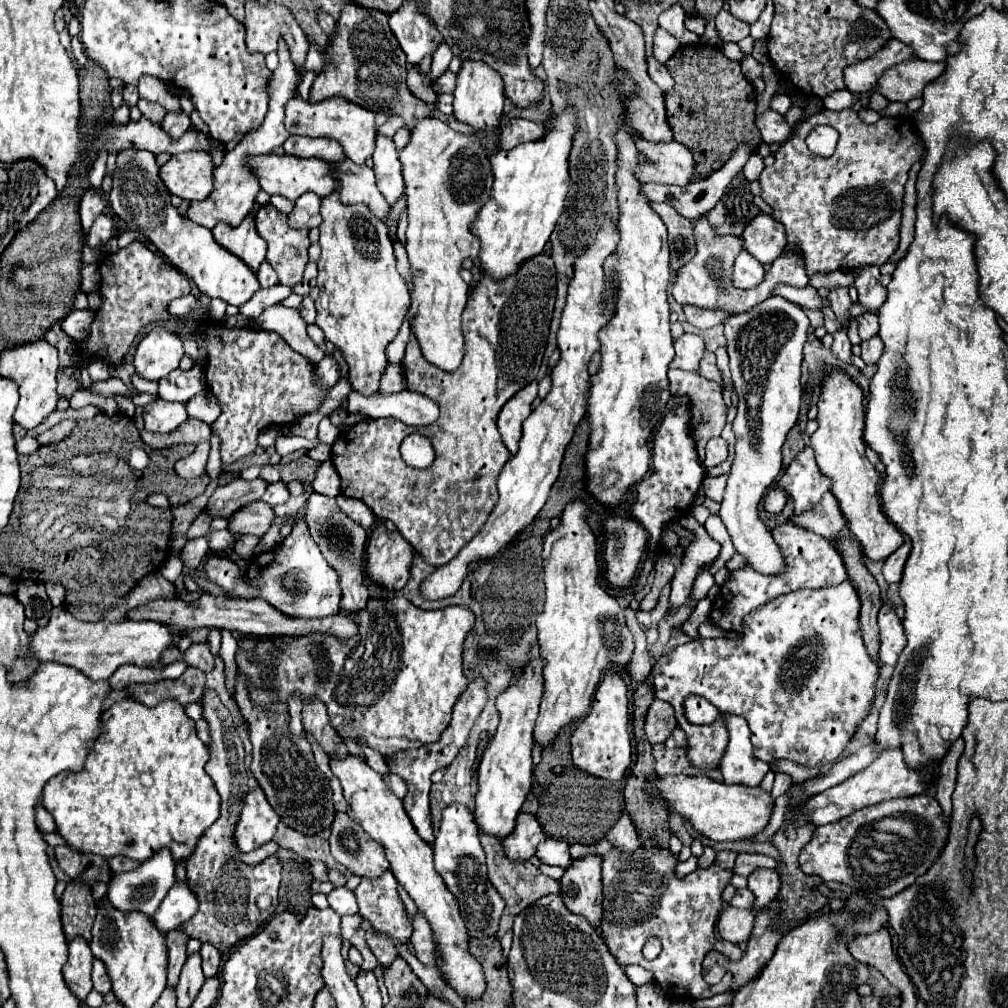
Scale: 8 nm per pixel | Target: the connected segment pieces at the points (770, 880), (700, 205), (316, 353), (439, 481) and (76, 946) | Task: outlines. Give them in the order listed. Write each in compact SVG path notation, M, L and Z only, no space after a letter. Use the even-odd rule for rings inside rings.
M760 868L760 870L752 872L748 876L748 890L756 896L752 910L758 912L758 910L766 908L772 900L778 898L778 890L780 890L778 872L768 870L768 868Z
M740 148L740 150L734 152L734 158L730 158L728 164L722 166L718 172L714 172L710 178L694 180L694 182L690 182L690 186L668 186L668 184L654 184L654 182L648 182L648 184L642 184L642 194L644 194L648 200L652 200L652 202L666 202L666 204L670 204L670 206L676 208L678 214L682 214L682 216L688 218L688 220L694 220L694 218L698 218L698 216L710 212L710 210L716 206L716 202L718 202L718 200L722 198L722 194L726 192L730 180L744 168L744 164L746 164L748 158L750 158L750 152L748 152L746 148Z
M274 304L270 308L266 308L256 320L254 320L256 328L262 330L276 330L276 334L280 334L294 352L298 354L306 354L306 358L310 358L310 362L318 364L324 358L324 352L308 338L306 334L306 322L300 318L296 308L286 308L282 304Z
M540 254L530 262L524 262L520 270L522 272L518 276L510 276L500 282L494 282L488 276L480 278L462 314L466 354L456 372L446 374L430 362L426 362L416 338L410 336L406 356L402 360L404 378L410 390L432 398L440 406L438 422L426 428L410 428L402 422L390 422L390 418L364 418L346 432L342 432L332 446L332 460L342 480L342 494L348 498L362 500L374 512L376 518L392 520L402 538L406 538L414 552L422 556L424 562L430 566L442 566L444 562L450 562L450 558L454 558L454 554L458 554L458 550L478 534L478 530L490 516L494 502L498 500L498 474L502 466L510 460L510 452L506 450L496 428L498 412L506 404L506 400L510 400L518 390L536 380L542 364L556 300L554 262L548 254ZM412 432L426 436L434 446L436 460L426 470L416 470L408 466L400 456L400 442Z
M74 938L68 944L68 962L64 964L64 980L70 986L70 992L84 1002L88 992L92 990L90 982L90 970L92 970L92 960L94 956L90 954L90 946L84 938Z

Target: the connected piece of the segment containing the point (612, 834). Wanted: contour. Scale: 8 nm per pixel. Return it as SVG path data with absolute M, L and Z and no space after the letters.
M622 814L620 820L614 824L614 828L610 828L606 840L622 852L634 852L634 850L638 850L638 844L640 844L636 828L630 822L630 816L626 816L626 814Z

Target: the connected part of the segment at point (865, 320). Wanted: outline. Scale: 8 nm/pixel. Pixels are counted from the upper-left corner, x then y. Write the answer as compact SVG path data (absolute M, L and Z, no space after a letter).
M864 314L864 316L858 318L858 334L860 334L862 340L868 340L868 338L876 336L878 328L880 328L880 324L878 324L876 314Z

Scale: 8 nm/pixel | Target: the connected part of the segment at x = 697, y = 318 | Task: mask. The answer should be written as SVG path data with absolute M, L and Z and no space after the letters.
M684 306L684 314L686 320L696 326L696 328L712 328L716 324L722 324L726 320L726 312L724 310L704 310L698 306Z

